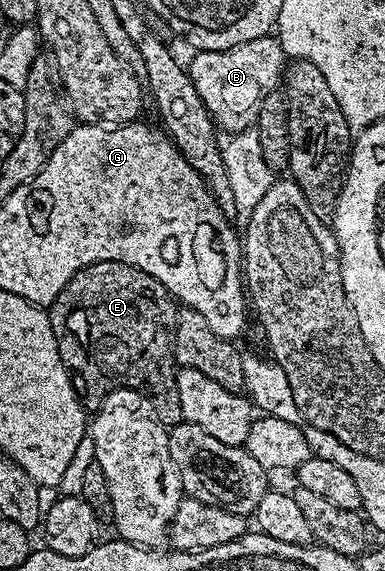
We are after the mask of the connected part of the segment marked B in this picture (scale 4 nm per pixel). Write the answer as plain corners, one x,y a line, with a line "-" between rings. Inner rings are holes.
274,35
262,36
259,40
233,46
224,52
196,51
191,65
185,71
190,76
201,102
209,110
212,120
224,133
248,131
259,117
261,102
270,92
280,87
285,53
282,44

